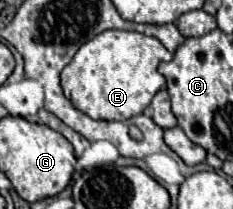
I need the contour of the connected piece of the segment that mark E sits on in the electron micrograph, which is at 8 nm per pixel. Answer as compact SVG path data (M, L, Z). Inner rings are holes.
M110 29L84 43L74 59L62 69L62 89L66 99L82 113L102 121L126 121L140 115L152 97L166 85L158 73L160 61L170 61L172 53L156 37L136 31Z

